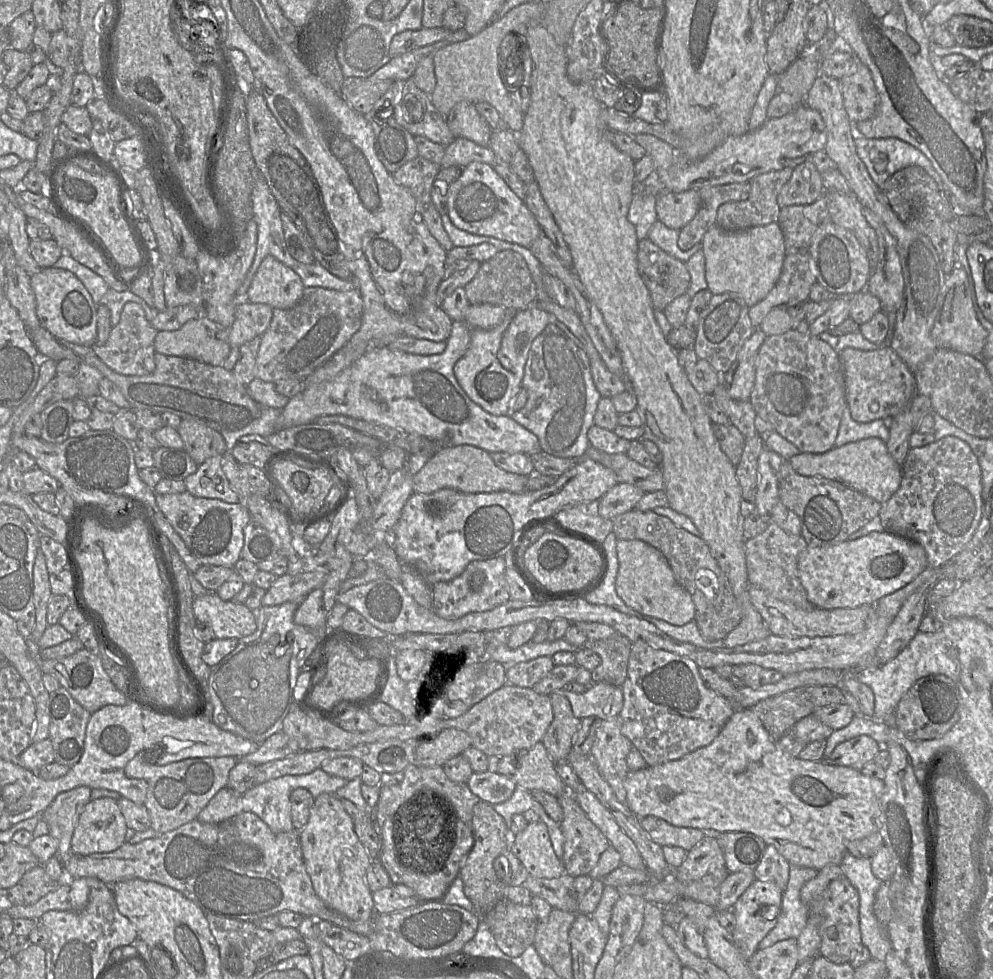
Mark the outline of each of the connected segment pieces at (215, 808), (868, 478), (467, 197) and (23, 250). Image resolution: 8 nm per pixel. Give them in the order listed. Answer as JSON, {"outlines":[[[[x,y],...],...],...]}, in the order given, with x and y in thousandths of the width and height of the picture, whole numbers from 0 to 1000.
{"outlines":[[[[226,804],[201,829],[198,838],[204,841],[221,841],[243,829],[245,829],[245,814]]],[[[882,446],[840,457],[828,464],[806,462],[794,471],[808,486],[828,487],[847,492],[885,514],[893,512],[903,502],[908,488],[907,475],[896,465],[892,453]]],[[[474,165],[457,185],[450,198],[450,218],[456,229],[478,240],[497,242],[533,253],[546,237],[537,219],[509,187],[496,170]]],[[[11,206],[6,210],[6,217],[8,245],[14,255],[16,266],[27,280],[32,282],[42,274],[29,257],[30,243],[26,235],[27,222],[21,213]]]]}

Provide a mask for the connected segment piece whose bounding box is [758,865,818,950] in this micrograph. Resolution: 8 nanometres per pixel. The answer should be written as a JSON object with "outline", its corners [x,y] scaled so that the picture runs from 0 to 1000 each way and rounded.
{"outline":[[[795,884],[795,899],[788,913],[788,926],[780,947],[764,963],[768,970],[795,958],[804,959],[814,940],[814,926],[806,918],[806,910],[811,902],[823,895],[824,890]]]}

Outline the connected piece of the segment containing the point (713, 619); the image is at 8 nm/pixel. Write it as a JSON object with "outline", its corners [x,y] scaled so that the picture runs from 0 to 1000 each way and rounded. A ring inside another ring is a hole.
{"outline":[[[636,520],[616,530],[621,552],[646,552],[664,562],[681,593],[695,607],[700,619],[699,634],[712,655],[728,654],[746,633],[746,623],[731,587],[717,568],[711,554],[682,538],[674,529],[654,522]]]}

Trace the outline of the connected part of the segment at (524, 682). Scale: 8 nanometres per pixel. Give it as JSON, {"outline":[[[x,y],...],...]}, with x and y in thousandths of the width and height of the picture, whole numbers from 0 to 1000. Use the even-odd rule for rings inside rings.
{"outline":[[[546,670],[531,676],[521,677],[510,681],[511,699],[536,703],[548,693],[558,681],[554,670]]]}

